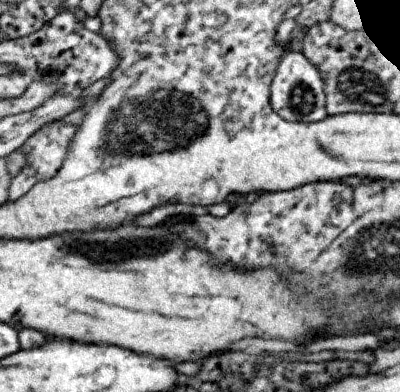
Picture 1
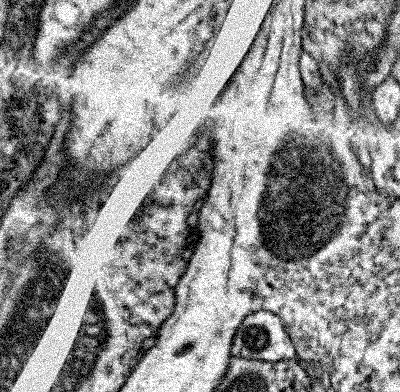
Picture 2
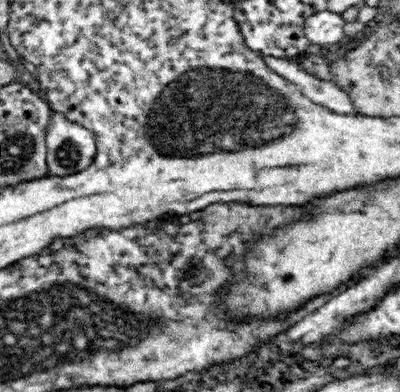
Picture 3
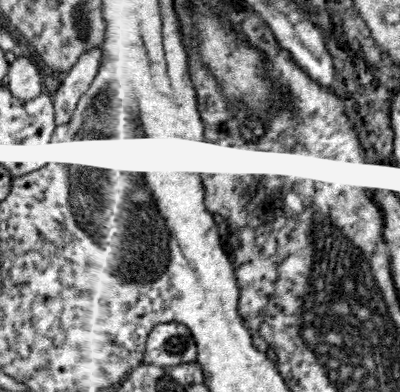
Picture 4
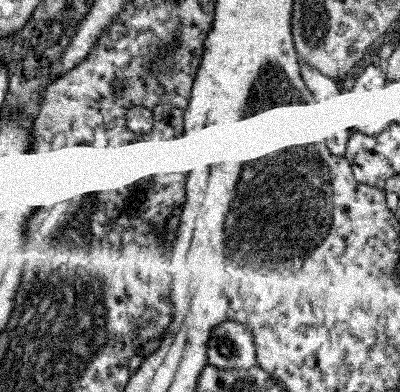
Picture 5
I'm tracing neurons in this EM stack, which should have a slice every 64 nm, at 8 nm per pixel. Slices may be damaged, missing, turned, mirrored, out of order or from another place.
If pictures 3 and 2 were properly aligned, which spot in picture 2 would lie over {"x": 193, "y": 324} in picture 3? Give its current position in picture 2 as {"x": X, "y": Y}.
{"x": 69, "y": 184}

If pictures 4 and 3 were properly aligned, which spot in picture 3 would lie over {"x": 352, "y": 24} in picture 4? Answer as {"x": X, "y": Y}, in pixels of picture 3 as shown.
{"x": 351, "y": 364}

